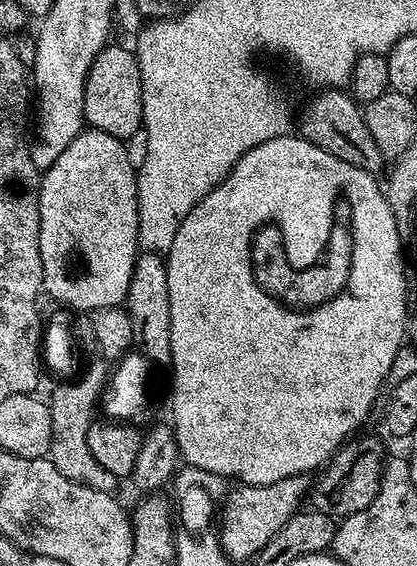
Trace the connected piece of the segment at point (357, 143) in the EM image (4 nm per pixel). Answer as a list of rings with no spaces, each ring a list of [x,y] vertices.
[[[323,88],[307,102],[303,115],[297,118],[298,133],[307,142],[312,142],[317,148],[329,152],[337,160],[362,170],[379,172],[385,165],[383,154],[369,136],[369,128],[363,119],[360,103],[351,97],[350,93],[339,88]]]

